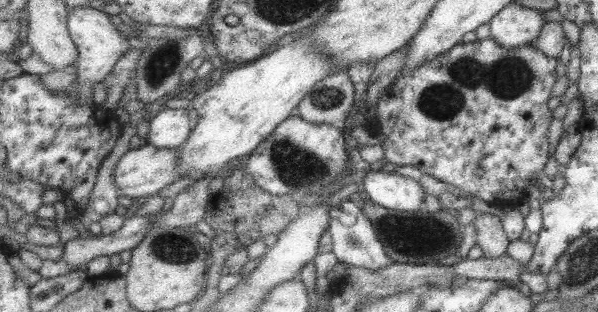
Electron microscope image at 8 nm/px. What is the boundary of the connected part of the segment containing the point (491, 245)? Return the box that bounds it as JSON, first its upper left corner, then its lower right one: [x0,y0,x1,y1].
[471,213,509,258]

